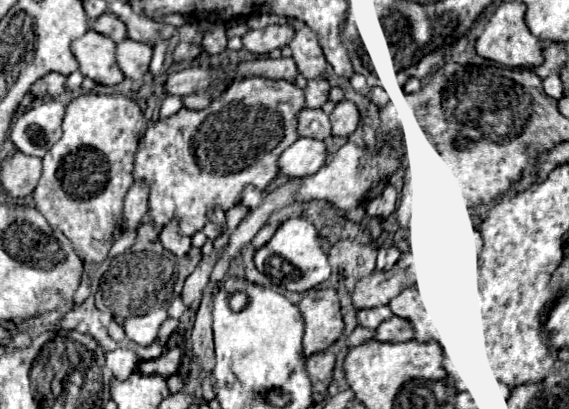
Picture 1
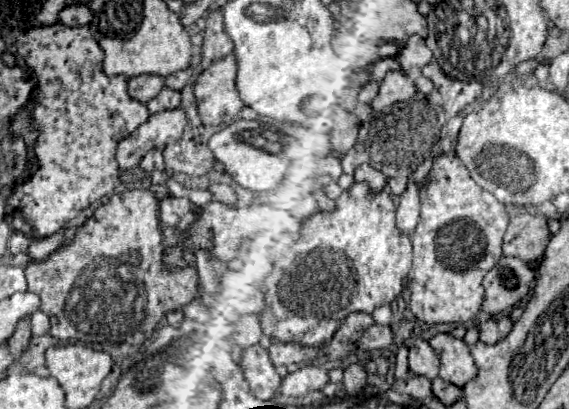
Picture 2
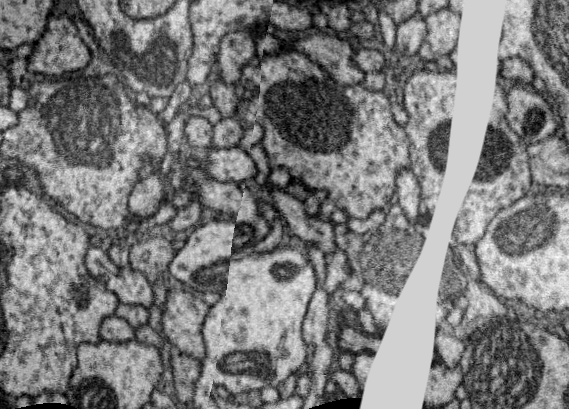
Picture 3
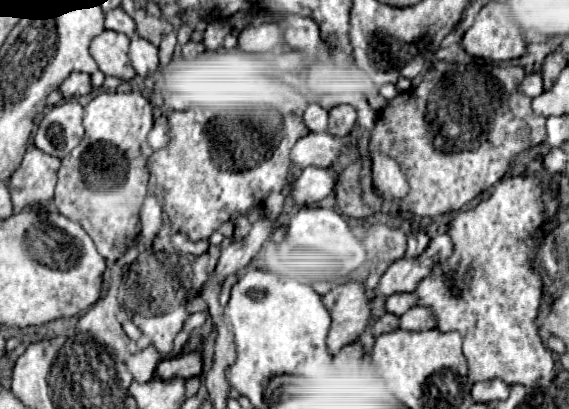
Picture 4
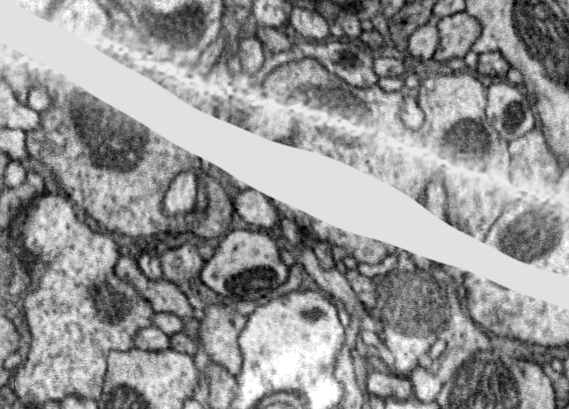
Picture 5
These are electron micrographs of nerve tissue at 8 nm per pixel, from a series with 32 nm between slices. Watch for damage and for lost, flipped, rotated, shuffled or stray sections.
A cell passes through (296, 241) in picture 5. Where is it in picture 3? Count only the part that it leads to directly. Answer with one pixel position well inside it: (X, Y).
(279, 178)

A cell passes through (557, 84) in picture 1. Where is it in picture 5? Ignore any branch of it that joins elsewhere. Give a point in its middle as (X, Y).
(40, 102)

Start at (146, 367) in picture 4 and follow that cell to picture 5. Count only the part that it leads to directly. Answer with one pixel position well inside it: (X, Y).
(427, 389)

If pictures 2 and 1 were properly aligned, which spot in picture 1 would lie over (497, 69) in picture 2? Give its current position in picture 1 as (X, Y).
(43, 341)

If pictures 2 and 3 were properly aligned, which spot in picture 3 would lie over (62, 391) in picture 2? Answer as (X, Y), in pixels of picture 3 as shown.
(43, 30)

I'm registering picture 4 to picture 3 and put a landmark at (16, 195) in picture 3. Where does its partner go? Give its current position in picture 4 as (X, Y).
(527, 181)

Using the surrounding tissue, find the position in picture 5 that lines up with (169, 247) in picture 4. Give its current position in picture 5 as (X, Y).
(398, 268)

